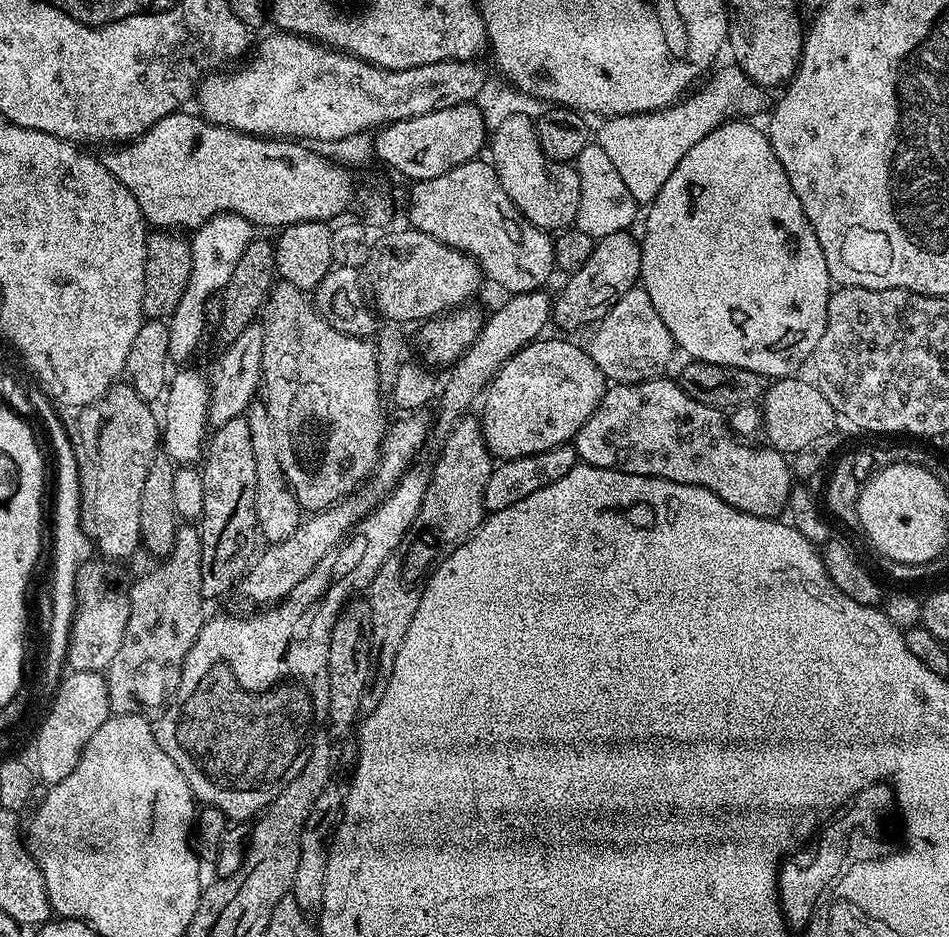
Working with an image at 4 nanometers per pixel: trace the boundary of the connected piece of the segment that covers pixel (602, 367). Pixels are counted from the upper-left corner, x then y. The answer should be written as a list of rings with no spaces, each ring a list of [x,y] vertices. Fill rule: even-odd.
[[[642,286],[627,291],[600,320],[593,332],[586,351],[605,379],[611,383],[637,384],[640,381],[659,379],[678,350],[673,335]]]

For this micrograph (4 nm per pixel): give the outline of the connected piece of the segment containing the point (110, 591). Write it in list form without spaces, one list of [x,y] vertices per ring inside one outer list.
[[[96,562],[79,567],[76,584],[76,606],[72,616],[72,628],[66,664],[73,672],[103,673],[114,662],[126,634],[126,622],[130,618],[128,588],[120,585],[112,576],[104,576],[104,568]]]

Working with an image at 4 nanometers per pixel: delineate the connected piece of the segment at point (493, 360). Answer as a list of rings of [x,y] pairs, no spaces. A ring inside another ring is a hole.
[[[547,291],[517,292],[507,297],[508,301],[497,310],[493,316],[489,315],[484,321],[484,329],[478,338],[466,349],[463,356],[451,365],[448,381],[443,381],[442,396],[444,392],[445,425],[456,423],[457,414],[464,414],[478,397],[487,389],[491,379],[498,369],[533,340],[541,339],[544,327],[549,327],[552,318],[553,297],[547,296]],[[452,412],[456,412],[455,414]]]

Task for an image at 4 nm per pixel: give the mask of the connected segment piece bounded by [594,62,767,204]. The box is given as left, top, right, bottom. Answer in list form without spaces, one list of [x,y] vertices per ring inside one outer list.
[[[734,62],[727,63],[719,65],[707,77],[709,80],[702,88],[697,87],[669,108],[657,112],[640,112],[637,115],[607,117],[600,122],[597,130],[595,127],[594,142],[609,156],[622,182],[638,204],[652,202],[678,162],[706,134],[731,119],[754,118],[752,116],[765,108],[765,89],[754,84]]]

